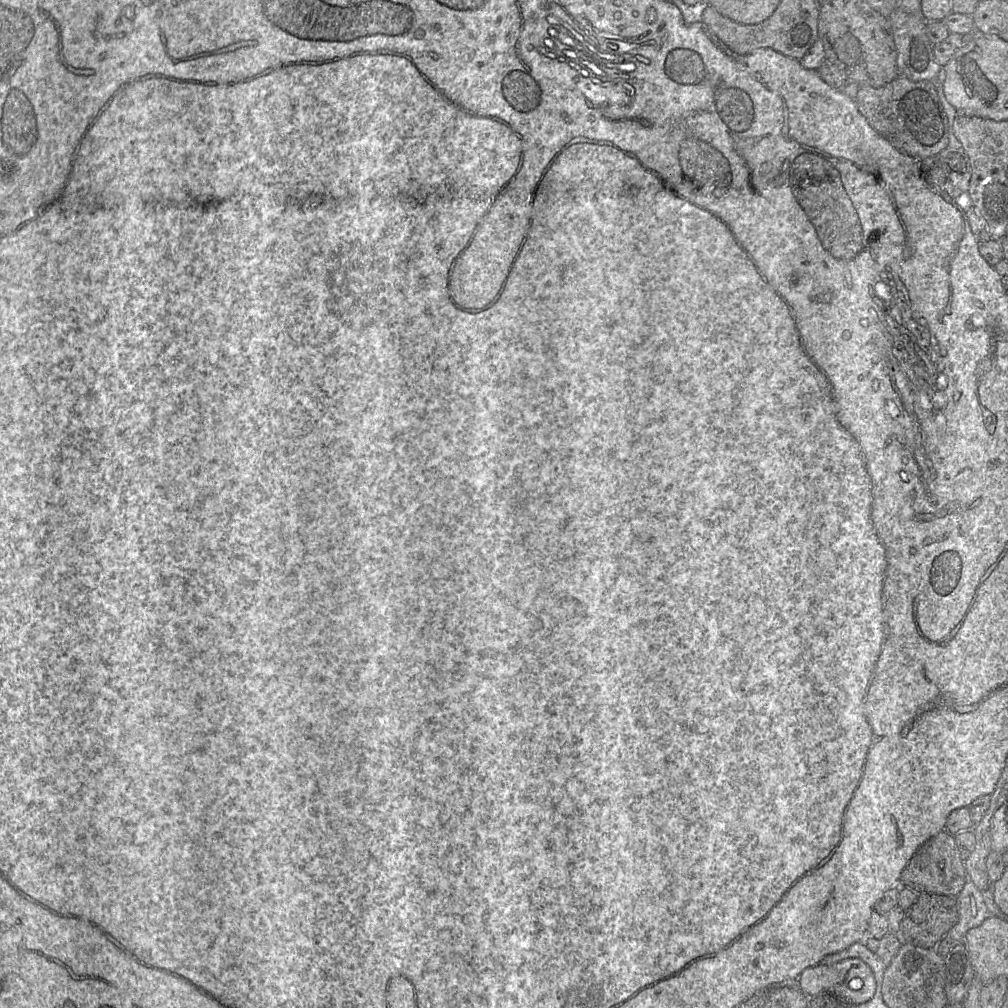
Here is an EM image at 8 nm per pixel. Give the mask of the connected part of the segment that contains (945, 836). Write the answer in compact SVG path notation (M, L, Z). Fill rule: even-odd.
M943 830L928 839L914 853L901 873L900 887L916 893L934 893L957 897L967 881L965 863L961 858L954 835Z

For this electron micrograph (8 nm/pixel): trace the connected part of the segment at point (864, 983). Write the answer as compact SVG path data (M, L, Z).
M851 958L826 965L806 968L796 981L798 988L809 998L831 994L851 1006L869 1001L876 992L876 981L871 968L861 959Z

